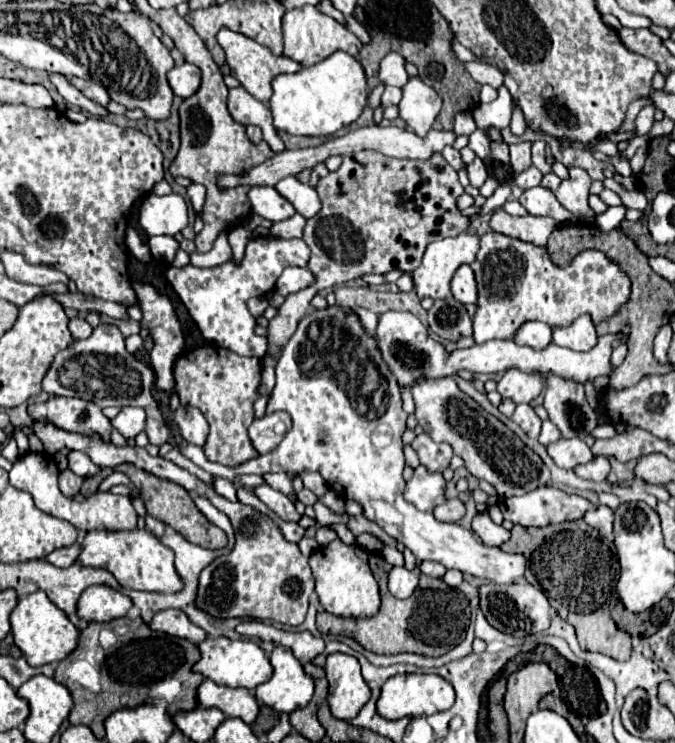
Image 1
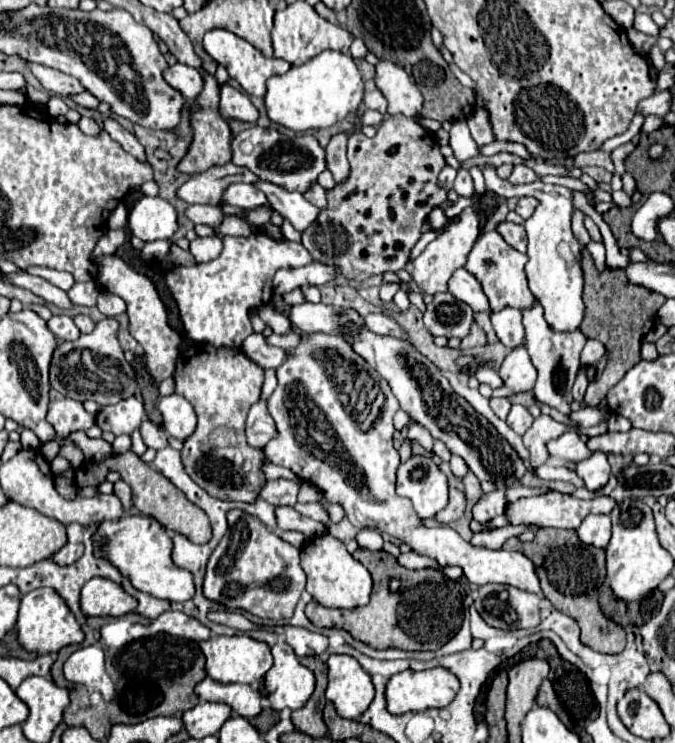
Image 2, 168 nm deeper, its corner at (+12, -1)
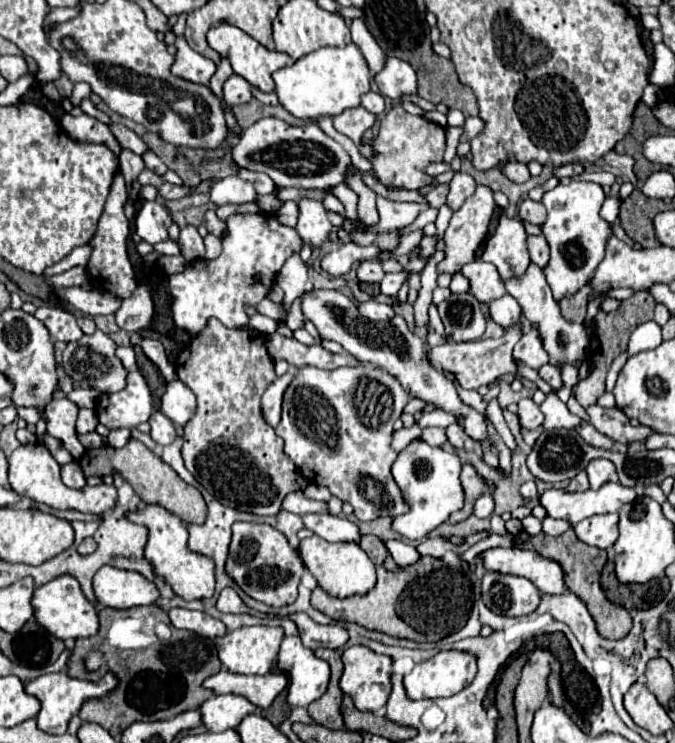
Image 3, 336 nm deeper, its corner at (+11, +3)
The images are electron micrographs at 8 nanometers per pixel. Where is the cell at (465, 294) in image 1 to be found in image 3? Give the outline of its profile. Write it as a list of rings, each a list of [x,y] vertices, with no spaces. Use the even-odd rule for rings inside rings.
[[[475,260],[465,264],[461,274],[469,280],[469,294],[483,304],[491,304],[507,292],[501,278],[497,278],[497,268],[493,264]]]

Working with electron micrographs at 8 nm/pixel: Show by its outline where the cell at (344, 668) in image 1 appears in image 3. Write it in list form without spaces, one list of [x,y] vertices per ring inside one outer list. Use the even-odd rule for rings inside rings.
[[[351,646],[343,652],[341,660],[343,660],[343,676],[341,676],[339,686],[341,686],[343,694],[351,696],[357,710],[365,710],[365,712],[381,710],[389,698],[389,686],[391,686],[391,682],[389,682],[389,676],[391,676],[389,658],[385,658],[381,654],[373,654],[365,646]]]

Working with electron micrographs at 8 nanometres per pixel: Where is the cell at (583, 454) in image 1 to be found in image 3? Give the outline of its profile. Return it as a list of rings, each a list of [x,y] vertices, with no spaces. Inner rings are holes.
[[[581,422],[577,428],[577,434],[589,444],[589,446],[593,446],[593,448],[603,448],[603,450],[609,450],[611,446],[613,446],[613,440],[609,440],[609,438],[605,438],[603,434],[599,434],[589,422]]]

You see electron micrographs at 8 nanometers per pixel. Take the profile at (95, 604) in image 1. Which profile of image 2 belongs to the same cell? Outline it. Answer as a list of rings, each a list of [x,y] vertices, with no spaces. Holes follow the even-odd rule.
[[[92,578],[82,588],[80,606],[86,616],[124,616],[132,612],[138,602],[116,582],[108,578]]]

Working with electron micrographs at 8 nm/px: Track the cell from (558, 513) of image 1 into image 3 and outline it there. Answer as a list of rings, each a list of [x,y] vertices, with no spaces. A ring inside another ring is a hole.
[[[605,484],[599,490],[585,492],[565,492],[565,490],[545,490],[539,496],[539,504],[545,508],[547,516],[561,518],[575,526],[583,518],[595,514],[619,512],[623,504],[633,502],[637,498],[633,488],[625,488],[621,484]]]

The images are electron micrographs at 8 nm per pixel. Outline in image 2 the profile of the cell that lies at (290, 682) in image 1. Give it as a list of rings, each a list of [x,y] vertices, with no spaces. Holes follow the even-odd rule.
[[[284,640],[272,646],[274,666],[266,674],[266,692],[274,710],[302,708],[316,686],[314,672],[300,664],[292,646]]]

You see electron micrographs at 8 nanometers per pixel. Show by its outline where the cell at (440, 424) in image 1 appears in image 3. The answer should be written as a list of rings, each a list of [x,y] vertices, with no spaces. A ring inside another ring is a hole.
[[[313,290],[313,292],[305,294],[301,310],[303,310],[303,316],[315,324],[315,328],[319,330],[319,334],[323,338],[341,344],[359,362],[373,364],[373,366],[389,372],[391,376],[395,376],[409,396],[419,398],[427,406],[435,406],[437,410],[455,414],[457,424],[465,430],[465,434],[471,440],[475,440],[475,442],[489,440],[485,416],[479,414],[477,410],[473,410],[471,406],[467,406],[465,402],[461,402],[461,398],[455,390],[455,384],[433,366],[433,362],[429,360],[429,356],[425,352],[423,340],[407,328],[407,324],[401,316],[395,316],[389,322],[371,322],[371,320],[363,318],[357,312],[357,306],[345,294],[341,294],[337,290]]]

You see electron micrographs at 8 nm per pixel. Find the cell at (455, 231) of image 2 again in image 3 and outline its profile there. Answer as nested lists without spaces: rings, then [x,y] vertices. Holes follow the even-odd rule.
[[[477,186],[475,194],[469,196],[463,202],[463,206],[459,210],[455,210],[455,214],[449,220],[449,226],[447,226],[445,236],[443,236],[443,242],[445,242],[445,258],[437,264],[437,274],[451,274],[453,276],[453,274],[457,274],[461,270],[463,264],[475,260],[475,250],[479,248],[479,244],[487,236],[493,210],[495,210],[493,192],[487,186]]]

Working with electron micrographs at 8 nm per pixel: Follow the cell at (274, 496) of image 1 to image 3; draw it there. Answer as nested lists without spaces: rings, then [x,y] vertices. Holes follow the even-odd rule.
[[[303,514],[301,520],[307,530],[325,538],[327,542],[359,542],[359,530],[347,518],[331,514]]]

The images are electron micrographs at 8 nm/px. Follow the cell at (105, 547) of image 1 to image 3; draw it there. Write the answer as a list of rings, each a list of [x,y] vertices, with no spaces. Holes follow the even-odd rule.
[[[139,506],[137,510],[125,514],[127,520],[147,528],[147,546],[145,546],[145,560],[151,562],[155,576],[163,578],[171,590],[181,596],[183,600],[197,600],[209,598],[215,590],[215,576],[213,576],[213,562],[201,554],[193,554],[187,550],[187,526],[171,512],[161,506]]]

